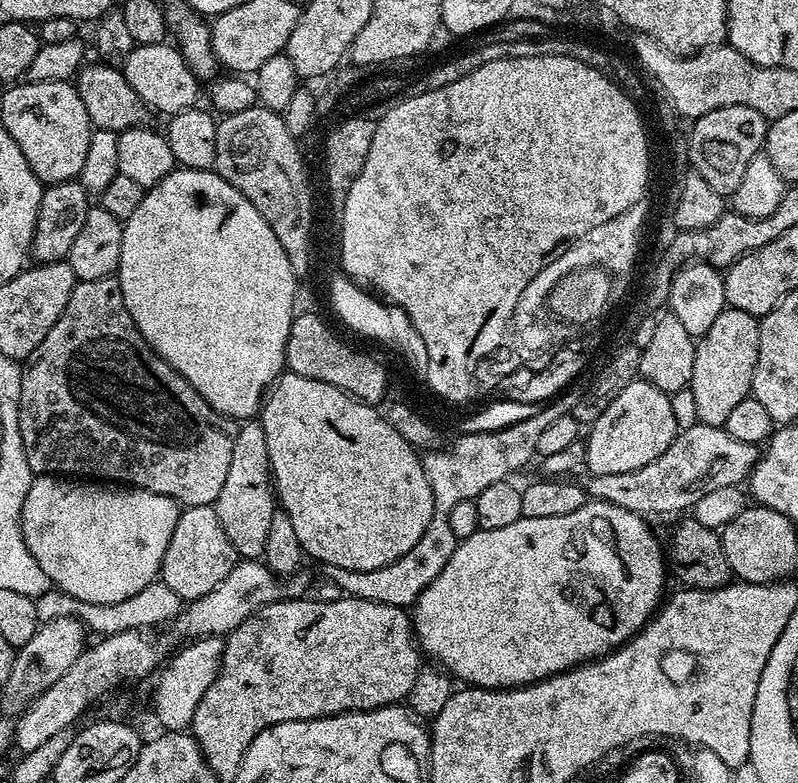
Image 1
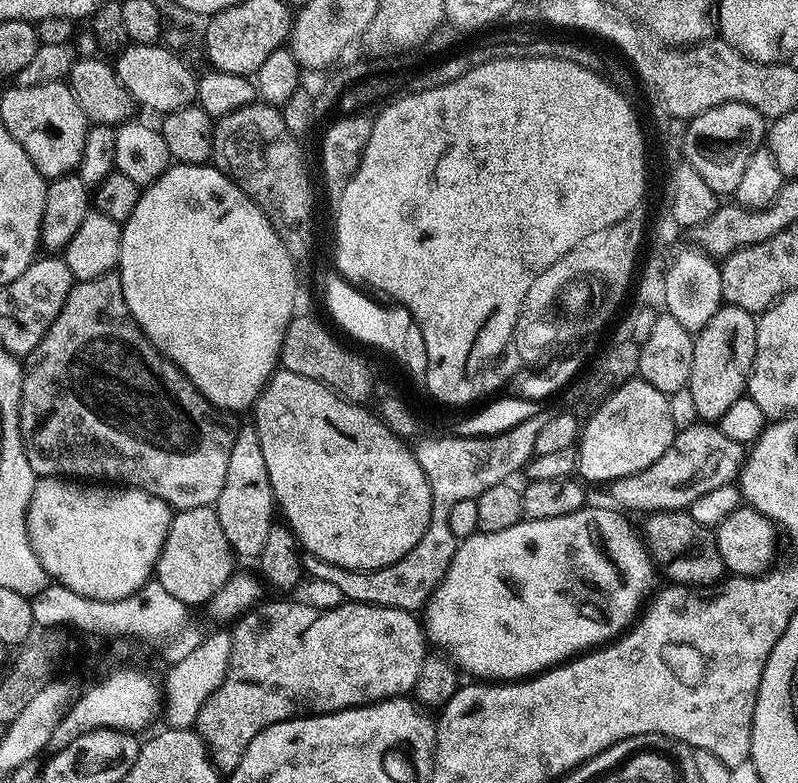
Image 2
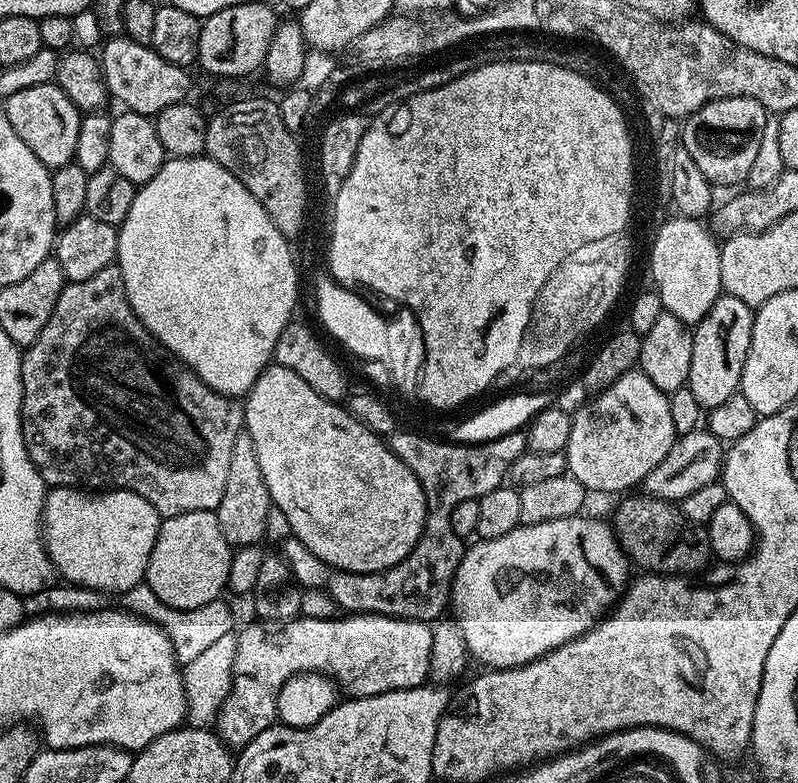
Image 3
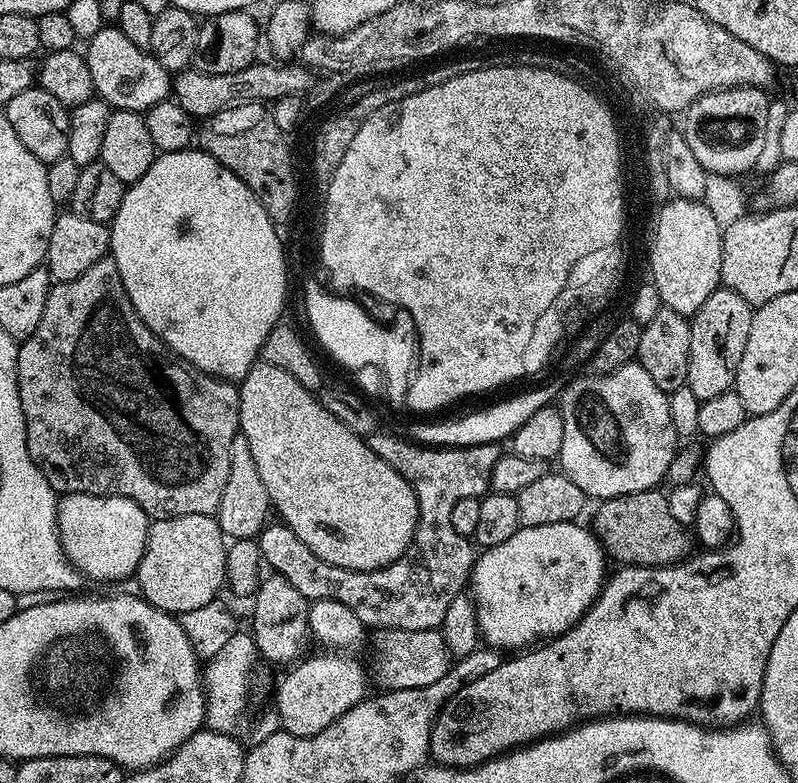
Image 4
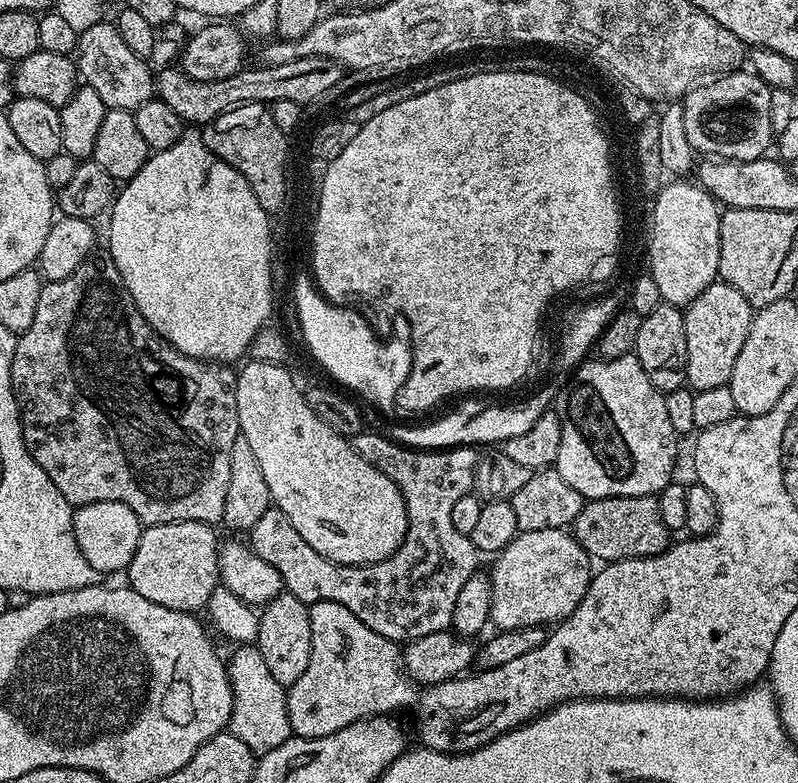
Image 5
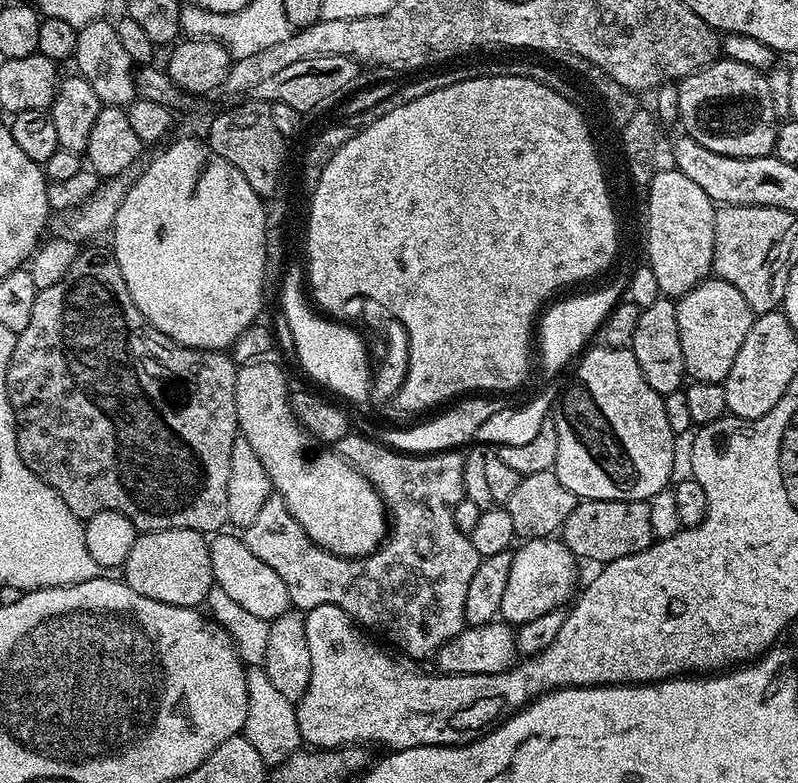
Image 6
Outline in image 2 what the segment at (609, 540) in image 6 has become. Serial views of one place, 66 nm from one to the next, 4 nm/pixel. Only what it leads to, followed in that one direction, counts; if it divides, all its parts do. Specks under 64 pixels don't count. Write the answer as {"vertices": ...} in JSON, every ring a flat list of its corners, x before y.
{"vertices":[[691,511,650,512,643,517,642,539,648,558,655,571,665,576,665,581,689,586,711,586,726,576,722,554,718,554,716,533,711,528,694,522]]}

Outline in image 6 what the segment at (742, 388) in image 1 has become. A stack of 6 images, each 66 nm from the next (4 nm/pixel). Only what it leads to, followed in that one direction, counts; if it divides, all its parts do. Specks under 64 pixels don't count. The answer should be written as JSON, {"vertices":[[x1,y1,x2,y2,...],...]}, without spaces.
{"vertices":[[709,278,679,297,676,309,685,373,693,381,723,384,726,374,730,374,730,366,734,366,734,357,742,347,746,334,750,334,754,314,746,298,742,298,742,294,738,294,730,282]]}

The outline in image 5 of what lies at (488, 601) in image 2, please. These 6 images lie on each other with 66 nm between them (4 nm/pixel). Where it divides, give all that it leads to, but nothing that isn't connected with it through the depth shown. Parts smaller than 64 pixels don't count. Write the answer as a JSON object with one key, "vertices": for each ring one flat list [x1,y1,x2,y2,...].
{"vertices":[[530,530,517,534,507,546,495,557,496,565,490,568,492,581,492,615,493,625,500,630,513,628,538,628,541,626,555,626,571,614,582,602,588,589,590,571,590,557,584,547,576,541,571,531,558,530]]}

